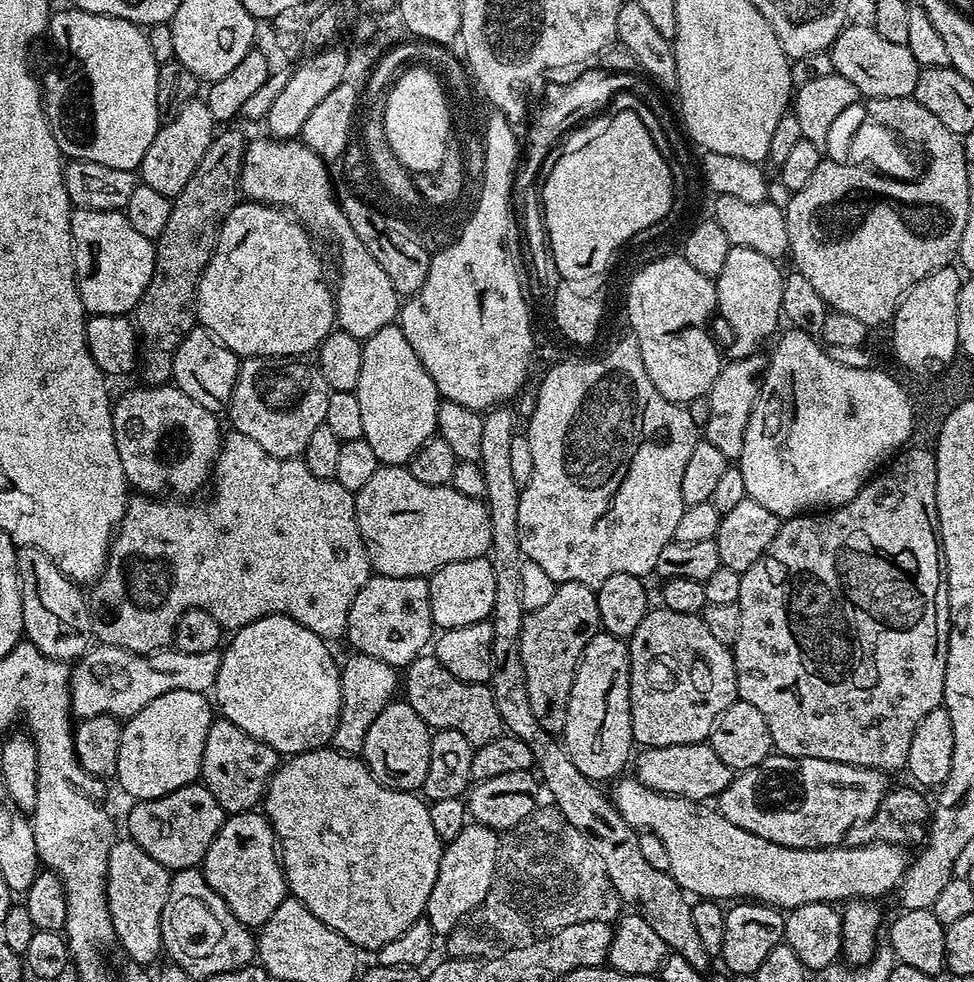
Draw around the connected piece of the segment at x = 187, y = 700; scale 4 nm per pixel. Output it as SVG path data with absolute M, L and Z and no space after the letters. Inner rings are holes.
M170 690L154 698L149 705L143 706L138 713L123 721L115 783L120 783L121 790L132 796L133 801L162 798L182 786L197 783L200 780L202 750L206 750L206 730L210 730L213 719L213 701L203 692Z

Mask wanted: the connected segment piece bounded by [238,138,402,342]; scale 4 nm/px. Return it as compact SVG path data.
M263 139L253 144L251 141L245 147L244 162L240 165L239 191L243 195L245 192L249 201L287 210L317 241L333 240L336 243L336 252L340 255L340 273L336 280L334 276L334 299L339 331L363 342L378 334L382 326L397 323L402 297L394 290L394 282L390 282L382 266L378 266L378 262L370 255L370 250L358 242L358 234L354 234L341 201L332 197L329 165L299 139Z

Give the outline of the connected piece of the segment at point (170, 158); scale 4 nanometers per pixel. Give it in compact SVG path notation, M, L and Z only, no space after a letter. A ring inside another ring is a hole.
M200 98L186 102L186 106L178 110L178 115L170 122L161 123L154 134L154 142L150 142L150 150L146 150L140 163L139 179L150 186L150 190L158 190L158 194L175 198L182 186L190 182L190 174L198 170L198 162L202 162L202 154L206 154L213 135L214 121L207 103Z

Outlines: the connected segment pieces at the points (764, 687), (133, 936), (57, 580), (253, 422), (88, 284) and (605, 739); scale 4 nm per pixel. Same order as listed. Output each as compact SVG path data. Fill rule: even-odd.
M911 448L899 453L898 459L892 462L897 464L889 463L883 471L873 475L850 502L819 514L785 519L778 534L774 534L774 542L766 546L762 558L758 558L758 562L754 562L754 566L742 574L742 590L738 601L742 610L742 630L734 645L736 695L750 702L750 706L754 706L762 713L762 718L766 718L773 749L779 755L826 758L830 762L846 762L850 766L893 774L907 765L910 741L914 738L914 730L918 730L918 722L922 722L930 710L943 705L950 625L948 589L942 575L942 549L936 514L936 458L929 449L927 452L924 448Z
M127 838L117 839L110 850L106 894L110 906L110 918L116 931L118 944L124 947L123 955L129 960L145 966L152 966L156 959L161 959L162 906L166 906L166 894L170 890L172 872L154 862L142 846Z
M35 543L17 547L16 577L22 598L22 622L27 643L55 660L76 662L93 643L92 613L81 585L71 580Z
M296 358L241 359L238 382L226 409L226 416L232 419L231 427L246 434L246 438L254 438L274 458L290 460L303 454L314 430L324 424L328 397L325 385L309 368Z
M77 208L70 222L76 285L85 313L94 316L128 316L142 298L154 274L156 245L130 226L123 211L99 212Z
M601 630L586 642L570 686L562 743L570 762L591 780L605 782L611 776L619 777L627 764L629 767L634 749L630 722L630 654L621 637Z

